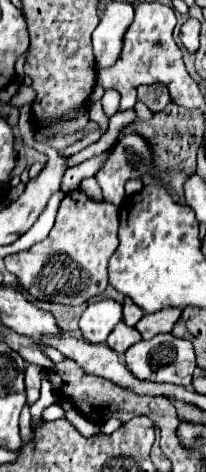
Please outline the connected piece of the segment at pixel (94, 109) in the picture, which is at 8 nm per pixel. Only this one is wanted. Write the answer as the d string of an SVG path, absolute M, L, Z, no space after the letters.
M101 100L93 101L89 110L90 120L99 124L101 132L105 132L108 129L109 119L105 115Z

